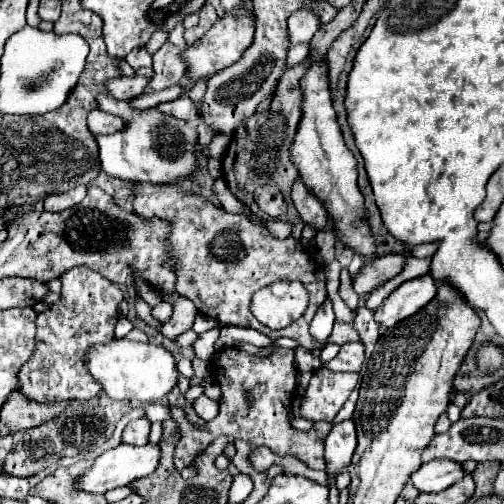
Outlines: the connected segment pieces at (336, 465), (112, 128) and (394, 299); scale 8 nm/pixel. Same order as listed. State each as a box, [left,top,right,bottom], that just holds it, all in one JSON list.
[[326,420,356,472],[88,110,122,134],[374,274,436,328]]

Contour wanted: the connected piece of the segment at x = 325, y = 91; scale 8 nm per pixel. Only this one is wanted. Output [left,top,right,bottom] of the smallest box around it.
[292,62,376,258]

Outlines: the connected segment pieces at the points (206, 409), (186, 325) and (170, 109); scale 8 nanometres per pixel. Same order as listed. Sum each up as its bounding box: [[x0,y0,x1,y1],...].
[[192,396,218,422],[160,296,198,340],[158,96,200,122]]

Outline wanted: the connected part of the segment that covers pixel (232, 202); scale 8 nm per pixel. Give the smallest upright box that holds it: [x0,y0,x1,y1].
[214,178,254,218]

